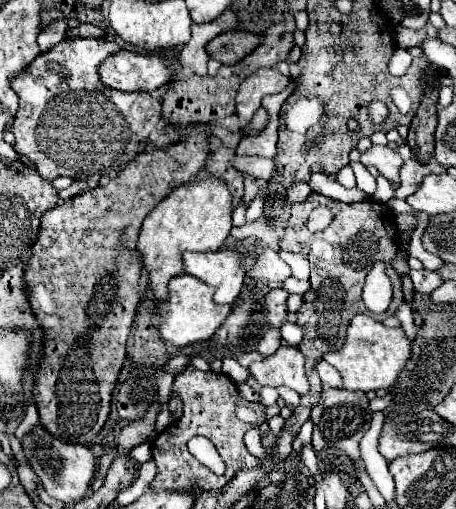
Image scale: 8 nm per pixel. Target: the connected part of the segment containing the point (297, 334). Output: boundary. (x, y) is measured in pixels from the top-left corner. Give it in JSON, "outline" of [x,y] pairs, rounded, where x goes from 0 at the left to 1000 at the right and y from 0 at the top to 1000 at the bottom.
{"outline":[[[625,633],[621,644],[616,644],[616,660],[621,660],[638,680],[647,680],[647,676],[656,676],[656,672],[664,668],[664,648],[660,648],[656,640],[638,637],[638,633]]]}

